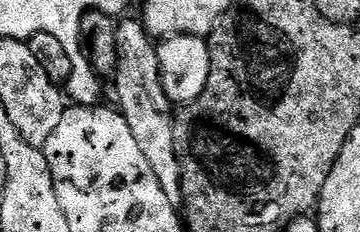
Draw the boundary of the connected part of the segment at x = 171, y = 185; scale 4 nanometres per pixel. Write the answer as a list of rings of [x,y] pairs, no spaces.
[[[140,19],[116,21],[117,33],[117,70],[111,77],[113,88],[117,91],[117,104],[121,117],[131,129],[135,143],[143,158],[147,158],[151,170],[155,170],[155,178],[159,178],[159,186],[163,186],[163,194],[167,194],[167,202],[177,206],[181,203],[181,171],[177,155],[173,149],[173,117],[175,106],[163,94],[161,75],[159,74],[159,58],[154,37],[145,30]]]

